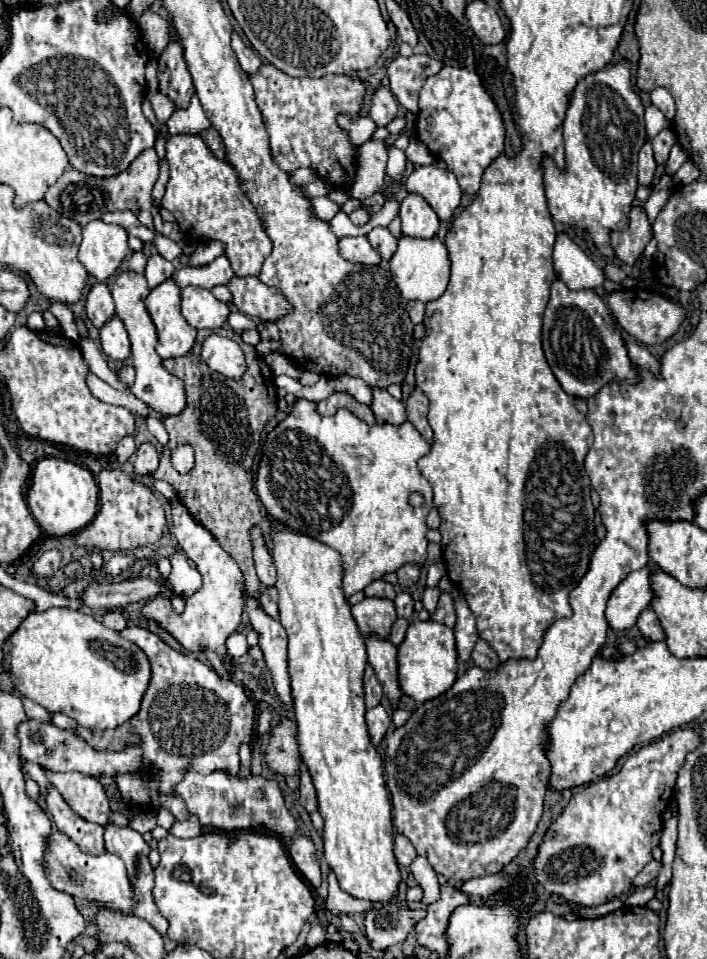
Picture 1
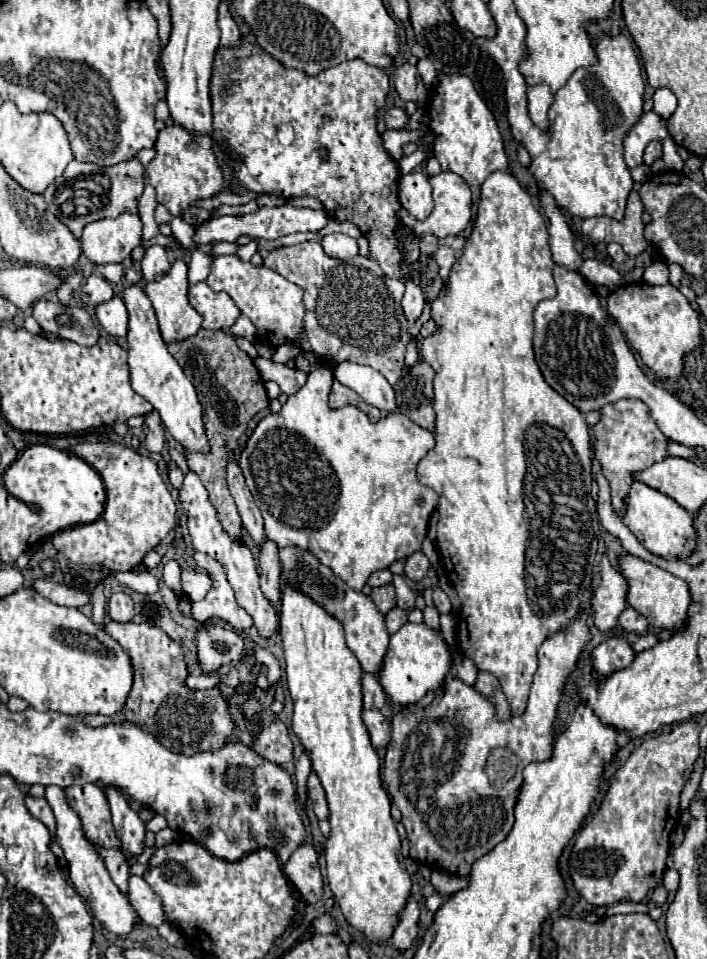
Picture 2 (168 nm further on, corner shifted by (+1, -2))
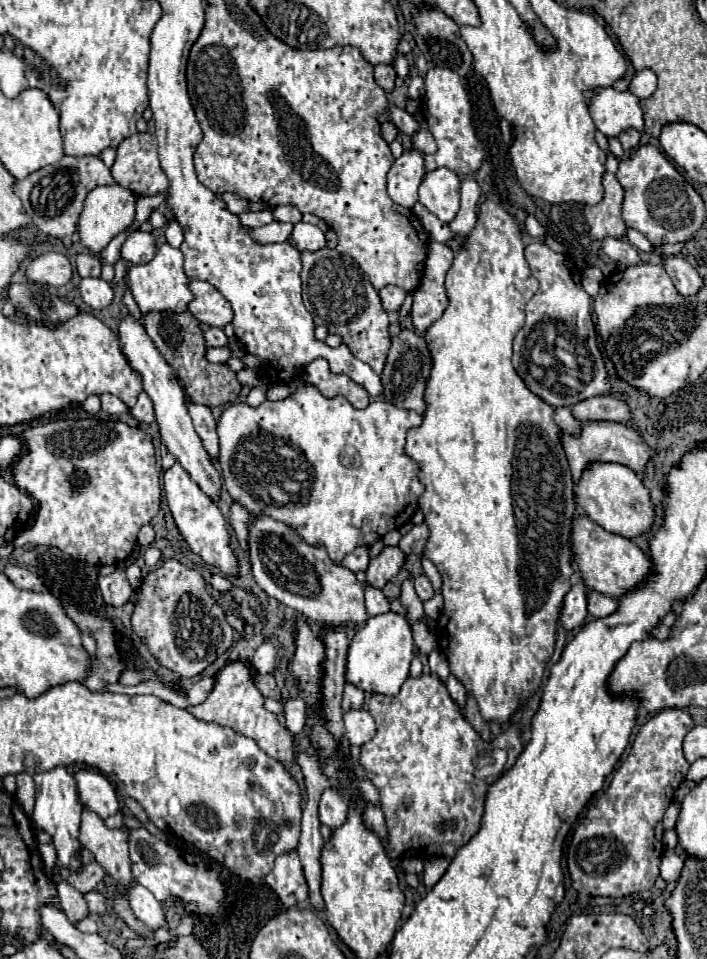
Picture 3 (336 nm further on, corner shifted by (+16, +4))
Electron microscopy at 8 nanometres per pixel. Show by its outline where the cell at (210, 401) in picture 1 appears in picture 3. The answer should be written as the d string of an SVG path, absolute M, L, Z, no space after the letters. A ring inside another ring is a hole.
M152 312L142 318L142 324L164 356L164 360L174 368L178 380L182 382L188 398L194 404L202 404L208 408L230 404L240 396L242 384L236 378L236 372L232 372L226 364L212 364L206 360L206 340L202 334L202 328L198 320L190 312L174 314L174 312Z

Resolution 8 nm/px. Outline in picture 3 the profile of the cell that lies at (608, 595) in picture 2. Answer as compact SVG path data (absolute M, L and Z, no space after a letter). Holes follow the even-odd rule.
M580 580L570 588L570 592L564 598L560 624L566 630L574 630L586 622L586 616L588 616L588 588L584 580Z

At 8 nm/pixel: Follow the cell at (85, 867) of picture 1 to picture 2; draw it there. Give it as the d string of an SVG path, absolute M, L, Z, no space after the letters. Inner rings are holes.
M129 876L129 902L137 910L141 922L147 926L161 926L167 922L161 898L151 890L151 886L141 876Z

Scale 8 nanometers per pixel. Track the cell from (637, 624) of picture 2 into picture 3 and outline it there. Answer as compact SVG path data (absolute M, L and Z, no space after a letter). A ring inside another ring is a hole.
M592 590L588 594L588 612L594 616L594 618L604 618L604 616L610 616L612 612L616 612L618 608L618 602L610 596L604 596L596 590Z

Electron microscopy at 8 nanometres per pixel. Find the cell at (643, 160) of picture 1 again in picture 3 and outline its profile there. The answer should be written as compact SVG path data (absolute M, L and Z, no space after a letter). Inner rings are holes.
M598 88L590 104L592 120L606 138L618 138L620 132L636 128L644 132L644 114L640 100L630 92L616 92L614 88Z

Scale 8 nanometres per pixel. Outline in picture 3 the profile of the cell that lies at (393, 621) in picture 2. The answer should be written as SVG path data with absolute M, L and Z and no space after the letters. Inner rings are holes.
M366 586L366 612L368 616L378 616L390 610L390 600L382 594L382 590Z

